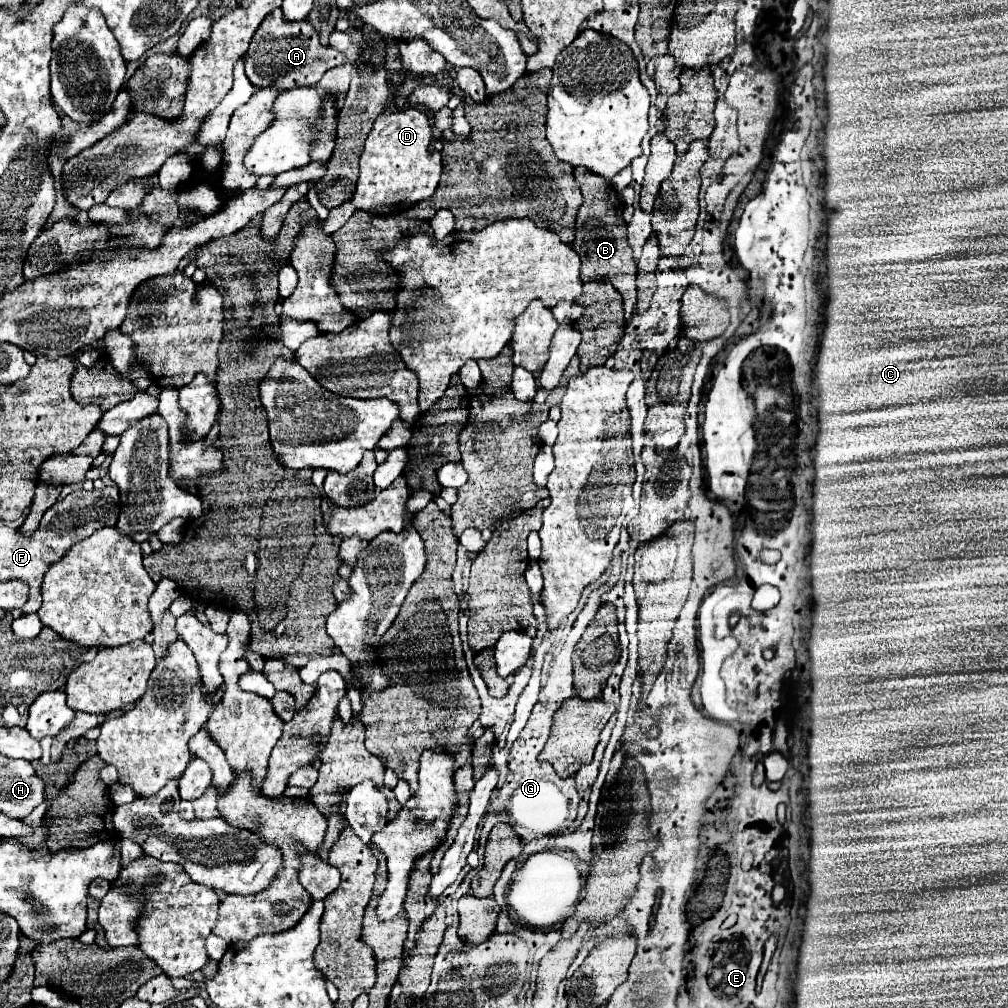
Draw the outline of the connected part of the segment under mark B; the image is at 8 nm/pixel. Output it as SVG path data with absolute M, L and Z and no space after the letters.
M576 167L574 175L582 189L582 205L576 217L576 237L572 241L572 249L582 259L582 279L608 279L614 287L624 295L624 319L632 317L636 305L636 261L632 259L630 245L626 241L626 223L622 219L622 201L618 199L610 181L594 175L586 167Z

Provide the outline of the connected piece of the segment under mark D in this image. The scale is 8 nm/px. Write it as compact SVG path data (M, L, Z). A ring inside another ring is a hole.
M406 109L400 113L380 113L368 133L362 157L360 157L360 177L352 201L331 209L324 223L324 233L333 234L340 229L356 209L368 211L372 215L388 215L410 209L414 203L428 199L442 173L440 151L432 145L432 129L428 117L418 109Z

